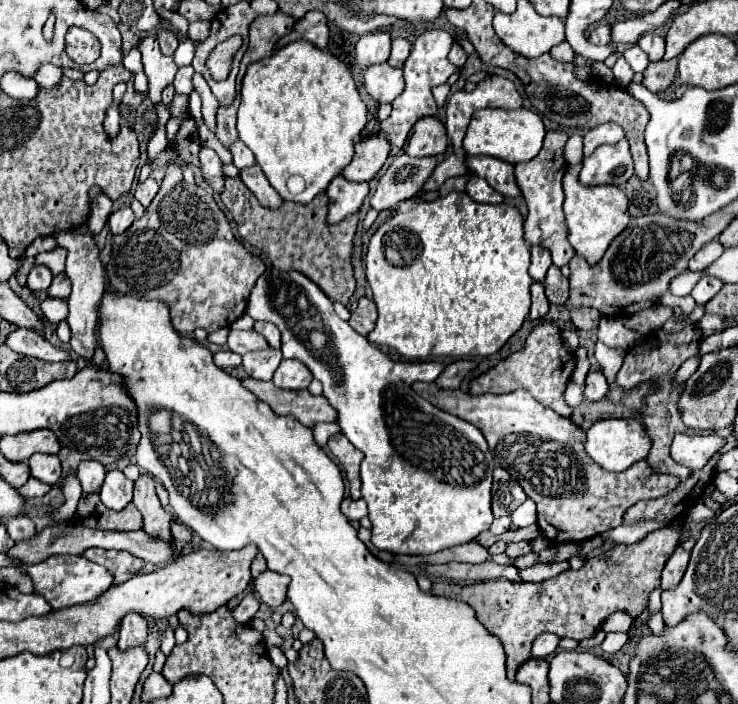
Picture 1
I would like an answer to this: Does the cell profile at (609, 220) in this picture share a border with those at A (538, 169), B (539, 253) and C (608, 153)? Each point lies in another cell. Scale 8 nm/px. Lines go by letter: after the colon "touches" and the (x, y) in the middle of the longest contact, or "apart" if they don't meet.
A: touches (563, 213)
B: apart
C: touches (595, 184)

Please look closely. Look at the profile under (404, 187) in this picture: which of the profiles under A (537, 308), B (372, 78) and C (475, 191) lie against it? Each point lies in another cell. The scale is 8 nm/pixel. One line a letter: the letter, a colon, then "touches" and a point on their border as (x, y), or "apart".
A: apart
B: apart
C: apart

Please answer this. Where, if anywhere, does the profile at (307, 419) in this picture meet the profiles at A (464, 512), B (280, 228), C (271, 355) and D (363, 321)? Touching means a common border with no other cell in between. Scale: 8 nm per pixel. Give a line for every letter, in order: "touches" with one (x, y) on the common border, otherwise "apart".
A: touches (331, 405)
B: apart
C: touches (260, 380)
D: apart

